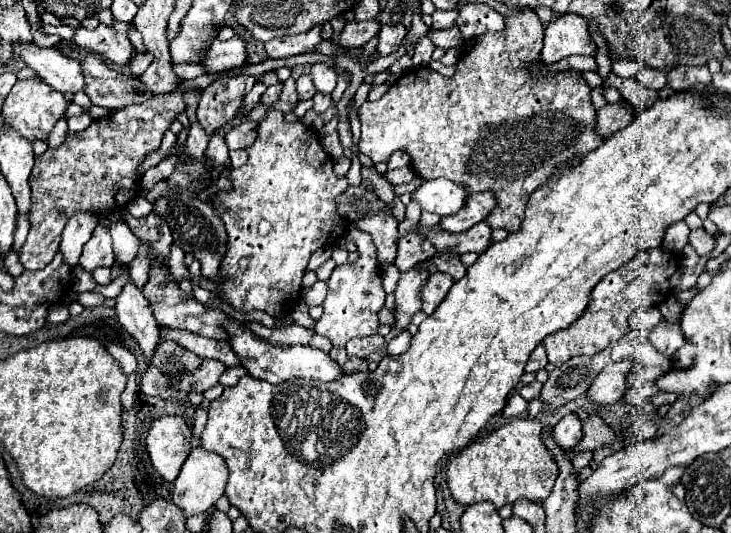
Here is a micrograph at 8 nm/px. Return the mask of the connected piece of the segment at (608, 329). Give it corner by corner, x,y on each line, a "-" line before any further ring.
648,249
640,251
636,257
630,259
630,263
622,265
620,269
608,273
592,291
592,301
584,315
568,329
556,331
548,335
542,345
546,349
548,361
556,367
566,363
568,359
576,355
596,355
602,349
606,349
616,339
624,337
628,333
628,317
638,309
650,309
652,305
660,305
668,293
670,293
670,275
678,269
678,257
676,253
668,249

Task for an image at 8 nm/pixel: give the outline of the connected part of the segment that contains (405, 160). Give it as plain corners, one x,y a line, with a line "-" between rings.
394,151
388,159
388,169
398,169
398,167
404,167
404,165
410,165
410,157
408,153
404,151

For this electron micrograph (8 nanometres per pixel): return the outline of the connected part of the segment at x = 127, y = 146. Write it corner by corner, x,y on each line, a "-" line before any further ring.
178,87
170,93
156,95
146,103
132,105
102,119
96,119
88,129
76,135
68,133
66,141
58,149
48,149
44,155
36,157
30,175
30,233
26,243
18,251
24,269
36,271
52,261
60,245
62,229
76,211
108,215
116,211
116,193
118,209
126,207
128,201
136,199
138,177
134,175
134,171
140,167
148,153
160,149
164,133
170,129
172,121
182,111
186,111
186,101
184,89

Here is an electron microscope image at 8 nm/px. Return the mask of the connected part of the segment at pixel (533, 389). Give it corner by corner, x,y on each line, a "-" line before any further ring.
534,381
534,383
530,383
530,385
524,385
524,387
520,389
520,395
522,395
526,401
532,401
532,399
540,397
540,391
542,391
542,383
540,383
540,381

